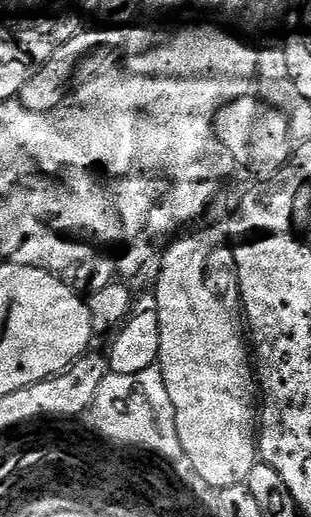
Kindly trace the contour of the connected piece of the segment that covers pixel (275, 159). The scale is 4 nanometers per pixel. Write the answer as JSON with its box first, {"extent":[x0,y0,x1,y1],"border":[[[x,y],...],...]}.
{"extent":[215,94,293,178],"border":[[[252,94],[225,106],[215,120],[215,131],[236,165],[255,176],[274,178],[291,163],[293,137],[287,116]]]}

